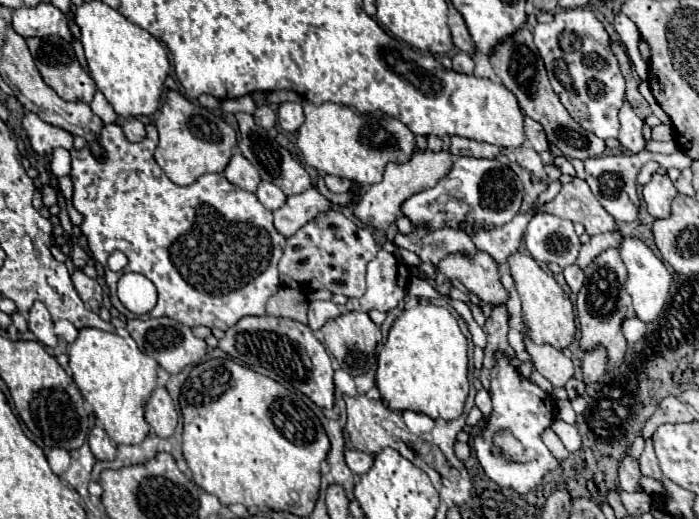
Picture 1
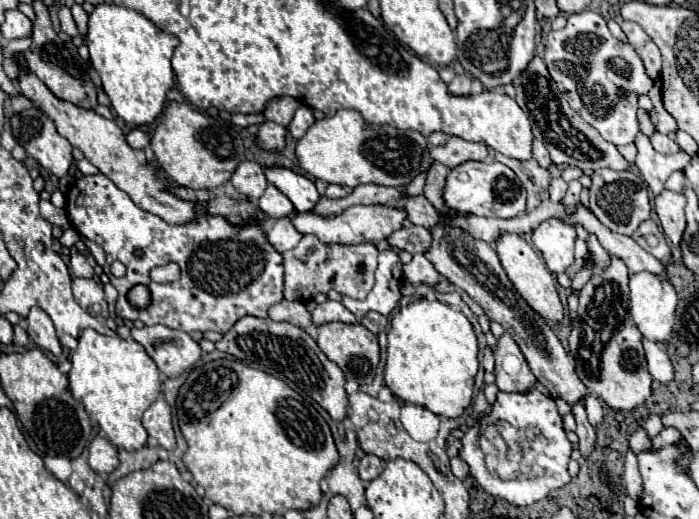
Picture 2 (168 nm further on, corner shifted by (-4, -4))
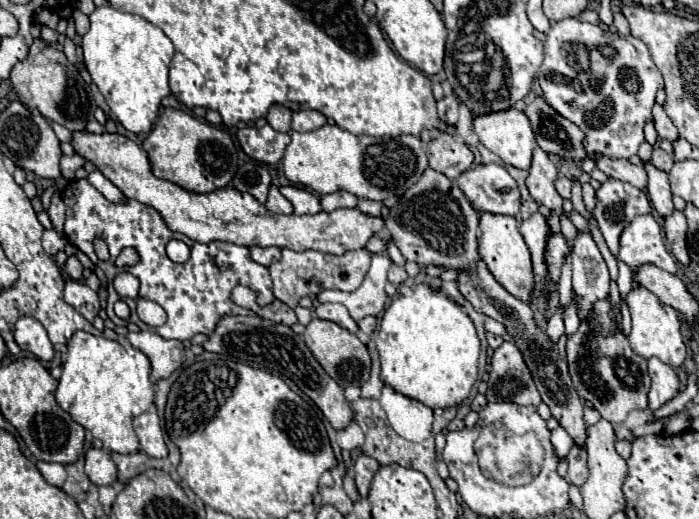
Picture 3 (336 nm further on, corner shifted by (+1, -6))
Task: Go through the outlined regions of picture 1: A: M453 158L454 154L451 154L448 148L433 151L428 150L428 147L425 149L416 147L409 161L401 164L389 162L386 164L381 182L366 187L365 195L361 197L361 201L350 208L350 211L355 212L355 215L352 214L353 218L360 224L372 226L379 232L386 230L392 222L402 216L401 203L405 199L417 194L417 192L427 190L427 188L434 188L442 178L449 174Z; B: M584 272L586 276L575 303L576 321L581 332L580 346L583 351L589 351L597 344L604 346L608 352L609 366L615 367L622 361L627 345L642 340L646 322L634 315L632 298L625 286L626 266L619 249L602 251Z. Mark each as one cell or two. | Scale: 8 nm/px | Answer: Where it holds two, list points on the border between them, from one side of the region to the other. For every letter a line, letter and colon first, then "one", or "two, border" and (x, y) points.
A: one
B: two, border (634, 315), (627, 317), (620, 324), (622, 335), (628, 343)

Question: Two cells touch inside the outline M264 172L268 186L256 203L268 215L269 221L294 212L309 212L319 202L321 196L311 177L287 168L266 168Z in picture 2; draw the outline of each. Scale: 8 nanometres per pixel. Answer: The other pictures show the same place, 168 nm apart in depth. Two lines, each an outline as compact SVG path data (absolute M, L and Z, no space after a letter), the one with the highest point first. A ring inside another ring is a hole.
M266 168L268 183L276 186L295 206L296 213L309 212L315 208L321 196L312 178L296 174L287 168Z
M268 183L265 193L256 203L268 215L269 221L284 218L295 212L295 206L293 206L291 200L271 183Z

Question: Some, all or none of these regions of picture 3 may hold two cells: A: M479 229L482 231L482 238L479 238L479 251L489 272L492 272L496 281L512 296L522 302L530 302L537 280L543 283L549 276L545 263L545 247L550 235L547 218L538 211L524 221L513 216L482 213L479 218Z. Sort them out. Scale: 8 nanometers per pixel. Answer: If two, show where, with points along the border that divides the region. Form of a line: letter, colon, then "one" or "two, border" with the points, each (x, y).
A: two, border (520, 221), (518, 223), (519, 234), (527, 246), (531, 258), (532, 271), (536, 280)

